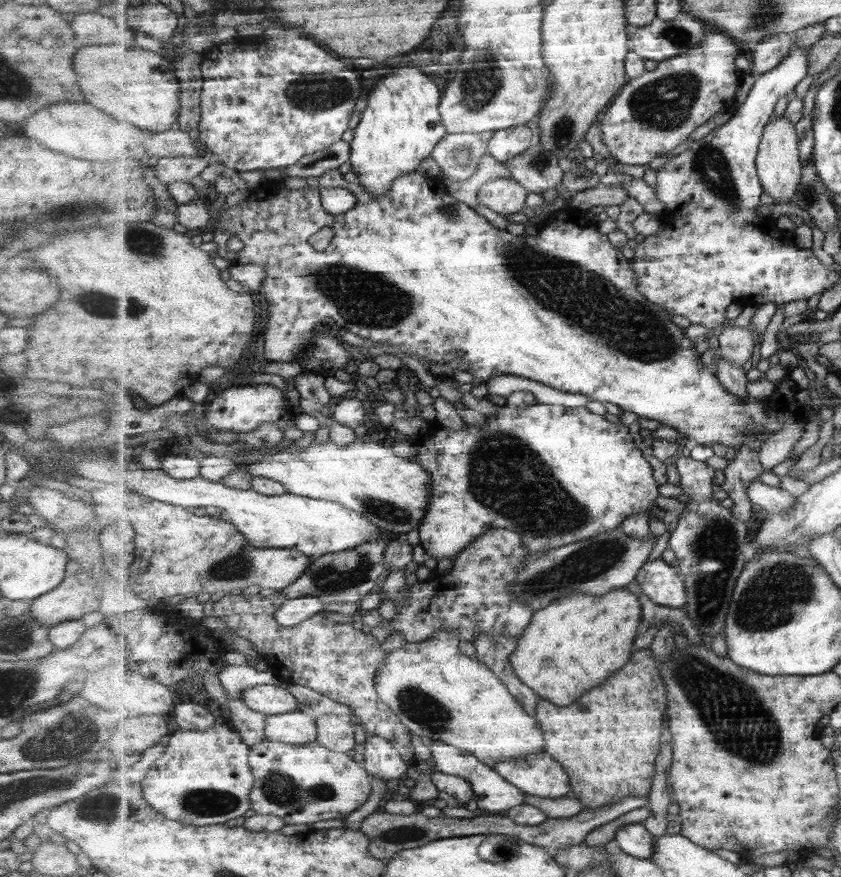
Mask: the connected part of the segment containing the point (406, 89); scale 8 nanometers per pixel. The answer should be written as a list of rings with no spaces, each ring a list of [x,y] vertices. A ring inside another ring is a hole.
[[[399,68],[397,72],[393,72],[393,74],[389,74],[389,76],[385,74],[383,80],[377,83],[375,88],[367,94],[369,100],[367,109],[362,113],[362,120],[360,123],[354,128],[354,138],[350,142],[351,148],[353,149],[350,159],[351,171],[357,175],[361,185],[365,185],[365,187],[367,187],[371,193],[375,193],[375,195],[383,195],[383,193],[387,193],[387,189],[391,189],[391,185],[394,184],[395,180],[419,170],[419,164],[421,164],[427,156],[431,156],[433,148],[435,148],[448,133],[447,127],[442,122],[442,115],[440,114],[442,96],[441,88],[437,86],[437,82],[435,82],[433,78],[429,78],[425,72],[421,72],[419,68]]]

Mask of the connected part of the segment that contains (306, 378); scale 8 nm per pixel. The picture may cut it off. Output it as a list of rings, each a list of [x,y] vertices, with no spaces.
[[[301,372],[294,377],[294,387],[301,393],[301,409],[303,413],[312,414],[323,406],[331,410],[338,398],[333,398],[325,388],[325,375],[317,372]]]

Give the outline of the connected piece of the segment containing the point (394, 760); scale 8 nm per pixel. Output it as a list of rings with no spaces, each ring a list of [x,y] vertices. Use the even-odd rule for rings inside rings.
[[[371,736],[363,744],[363,767],[371,778],[401,778],[405,776],[409,764],[389,740],[381,736]]]

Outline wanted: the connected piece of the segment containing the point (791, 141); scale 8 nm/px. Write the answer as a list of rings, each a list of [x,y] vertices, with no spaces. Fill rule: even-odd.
[[[781,115],[772,119],[770,125],[764,130],[762,144],[759,147],[757,158],[758,175],[762,179],[767,195],[773,198],[774,203],[791,203],[802,186],[803,162],[799,152],[799,136],[795,124]]]

